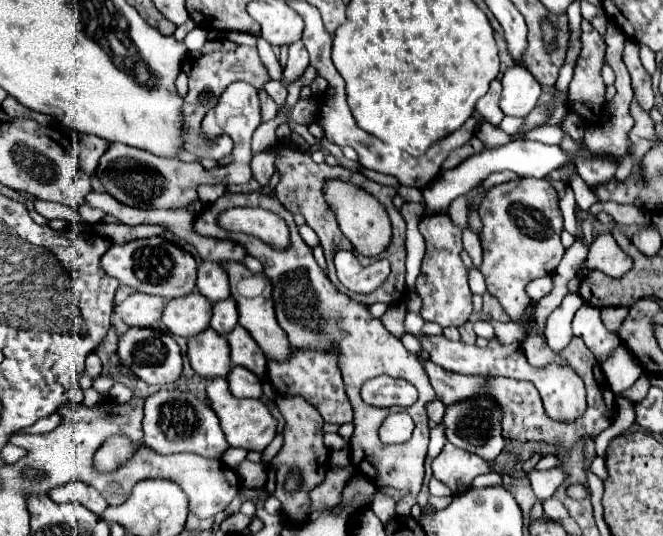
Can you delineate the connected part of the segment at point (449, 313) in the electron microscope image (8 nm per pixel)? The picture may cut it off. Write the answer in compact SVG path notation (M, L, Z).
M448 214L424 216L420 220L420 234L426 240L426 256L418 276L416 292L422 298L422 318L436 322L442 328L462 326L472 314L472 292L468 288L468 270L460 258L462 252L462 228L456 226Z

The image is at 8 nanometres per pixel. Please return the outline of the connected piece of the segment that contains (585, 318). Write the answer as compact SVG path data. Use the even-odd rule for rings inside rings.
M582 304L580 310L574 316L574 336L582 338L586 346L594 352L596 360L606 360L606 354L610 354L618 344L620 338L612 332L608 332L600 320L600 310L590 308L590 304Z

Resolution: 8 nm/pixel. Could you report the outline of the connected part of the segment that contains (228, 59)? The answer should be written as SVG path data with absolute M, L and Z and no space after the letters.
M218 38L218 40L208 40L202 50L190 52L188 60L182 64L182 70L188 76L188 96L182 106L182 116L184 116L184 138L186 138L186 152L192 152L198 162L202 158L210 160L220 160L232 152L232 140L228 136L220 136L214 144L204 146L204 140L200 136L200 122L206 116L208 110L212 110L220 98L220 94L226 90L228 84L232 82L248 82L254 88L264 88L264 84L270 80L270 74L264 66L264 62L258 56L258 50L252 46L240 46L230 42L228 38Z

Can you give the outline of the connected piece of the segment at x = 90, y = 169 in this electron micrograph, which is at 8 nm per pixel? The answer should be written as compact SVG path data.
M80 134L80 144L72 152L80 158L82 170L86 170L90 176L98 168L98 162L100 162L102 154L108 150L108 146L110 144L104 138L98 138L94 134Z

